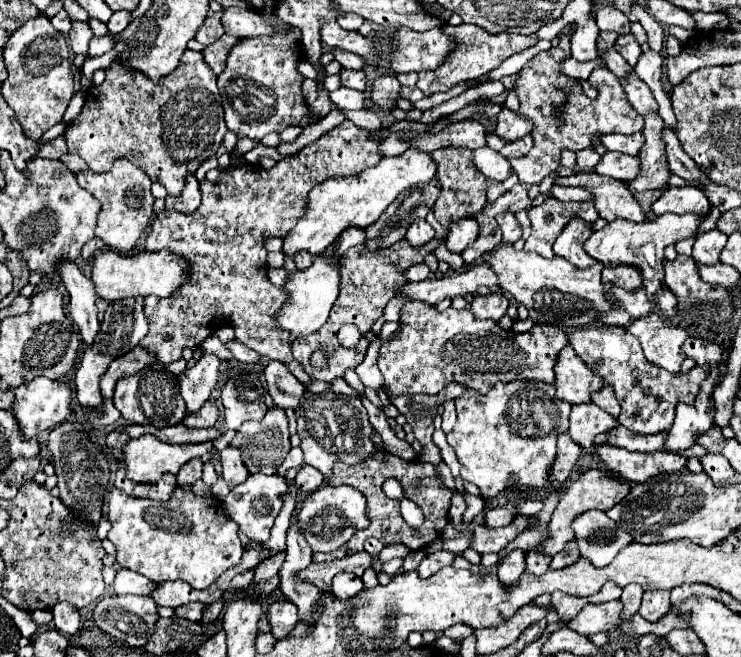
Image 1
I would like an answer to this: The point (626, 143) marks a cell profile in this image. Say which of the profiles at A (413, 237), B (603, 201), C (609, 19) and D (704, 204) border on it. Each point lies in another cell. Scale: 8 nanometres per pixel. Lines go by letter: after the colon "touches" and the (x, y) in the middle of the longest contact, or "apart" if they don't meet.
A: apart
B: apart
C: apart
D: apart

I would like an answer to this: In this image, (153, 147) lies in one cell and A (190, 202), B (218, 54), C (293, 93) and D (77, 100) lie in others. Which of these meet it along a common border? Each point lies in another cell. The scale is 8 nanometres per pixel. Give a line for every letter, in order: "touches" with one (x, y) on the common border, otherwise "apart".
A: touches (183, 188)
B: touches (207, 64)
C: touches (221, 102)
D: touches (80, 109)

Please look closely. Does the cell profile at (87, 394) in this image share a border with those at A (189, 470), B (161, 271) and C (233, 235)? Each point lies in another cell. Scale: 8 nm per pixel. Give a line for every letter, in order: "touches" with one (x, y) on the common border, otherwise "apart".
A: apart
B: touches (127, 297)
C: touches (146, 320)

